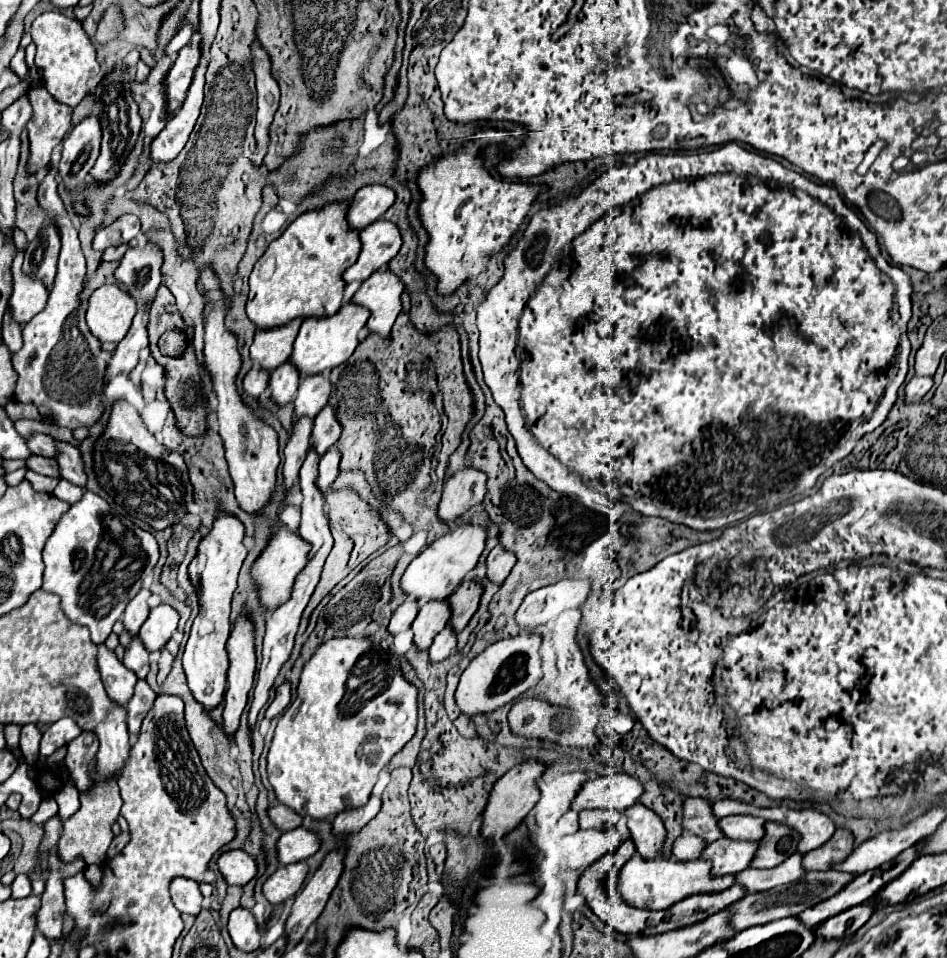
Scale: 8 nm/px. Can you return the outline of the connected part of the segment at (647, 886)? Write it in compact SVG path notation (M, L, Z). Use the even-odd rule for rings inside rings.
M634 856L632 860L628 860L624 870L620 870L620 894L624 896L624 900L636 908L648 908L648 910L668 910L672 904L692 894L722 892L730 888L734 882L736 882L734 874L712 876L712 862L704 858L680 862L676 858L644 860L640 856Z

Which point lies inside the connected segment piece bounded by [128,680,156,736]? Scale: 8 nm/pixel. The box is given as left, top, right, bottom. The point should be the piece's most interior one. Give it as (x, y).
(144, 698)

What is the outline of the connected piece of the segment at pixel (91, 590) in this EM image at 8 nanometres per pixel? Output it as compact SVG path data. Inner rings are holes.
M86 490L82 500L70 506L46 542L42 588L58 594L68 618L88 626L92 642L102 644L126 604L140 592L158 556L158 542L150 532L120 516L102 496Z

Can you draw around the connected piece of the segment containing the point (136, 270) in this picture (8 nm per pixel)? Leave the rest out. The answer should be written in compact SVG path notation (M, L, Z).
M148 242L144 248L128 248L128 252L124 254L124 258L120 260L120 266L116 270L116 280L120 284L124 284L128 290L128 294L132 294L132 298L136 298L138 302L152 302L154 296L156 296L156 290L162 282L162 272L160 272L160 266L162 266L162 250Z

